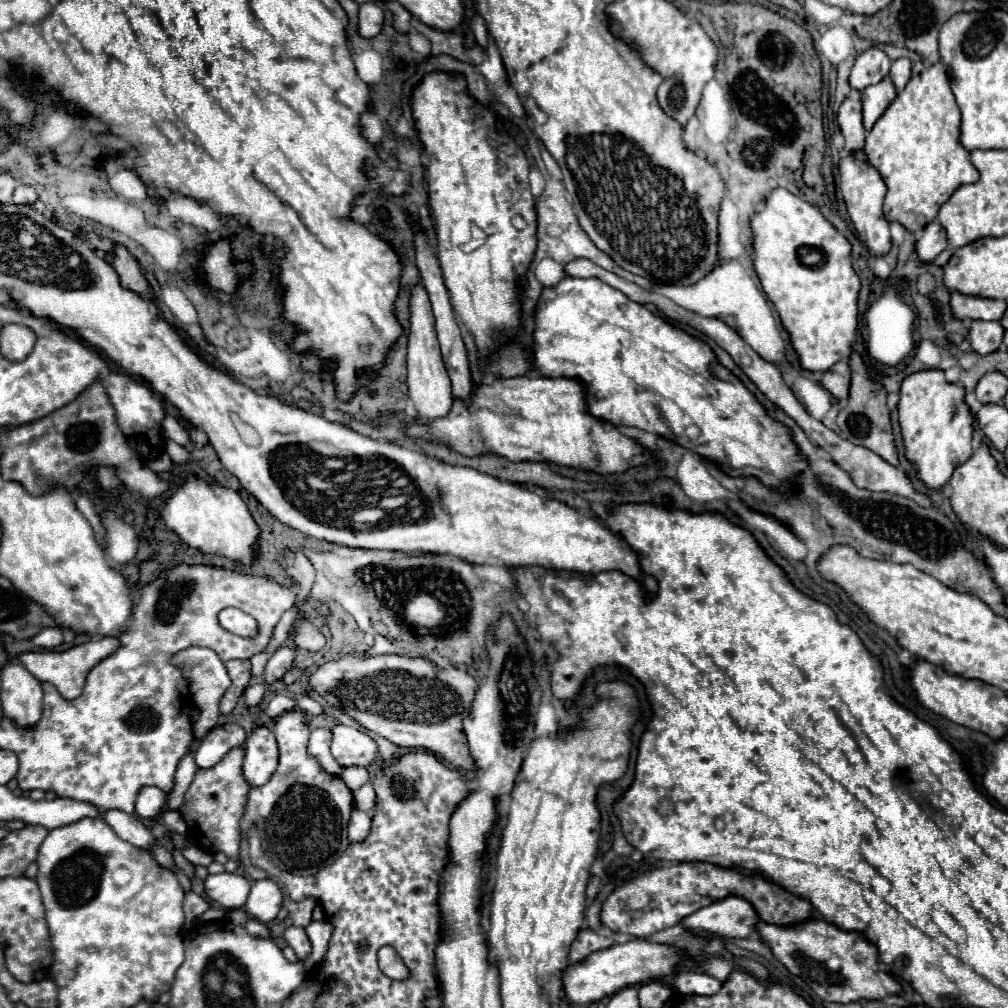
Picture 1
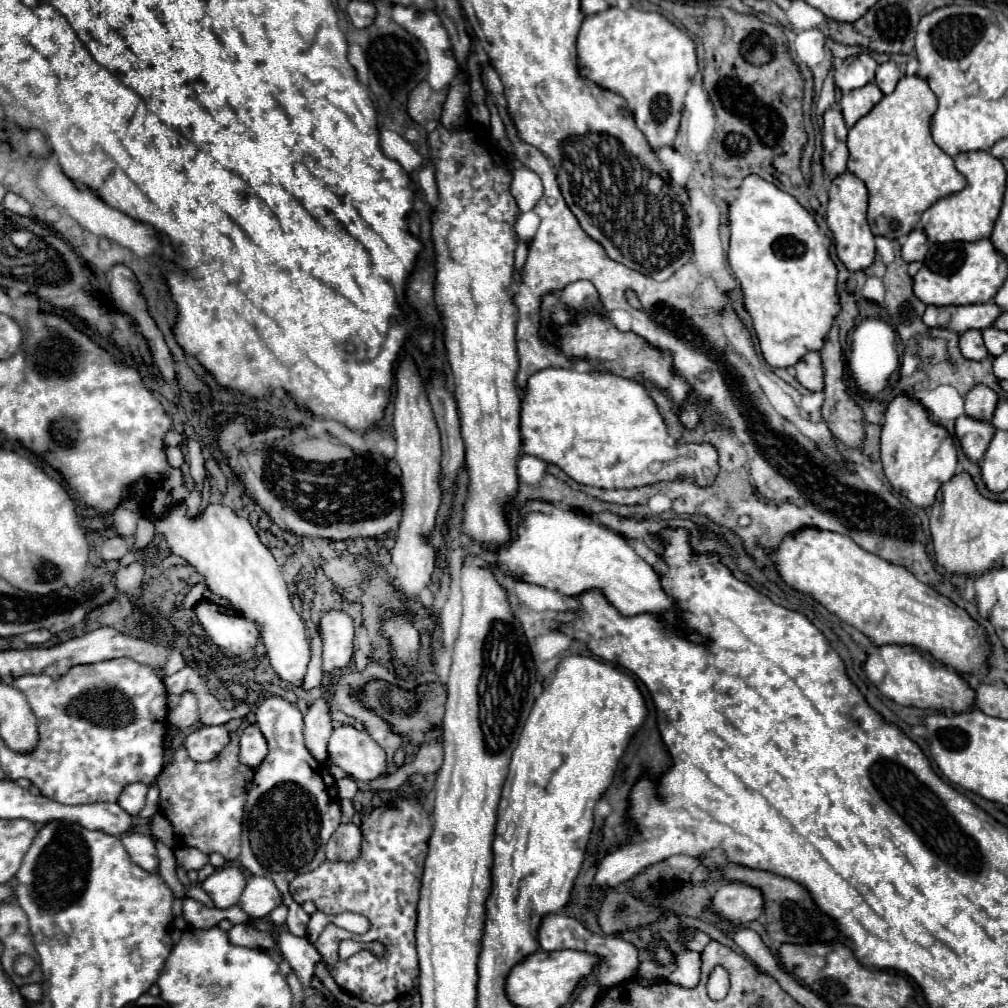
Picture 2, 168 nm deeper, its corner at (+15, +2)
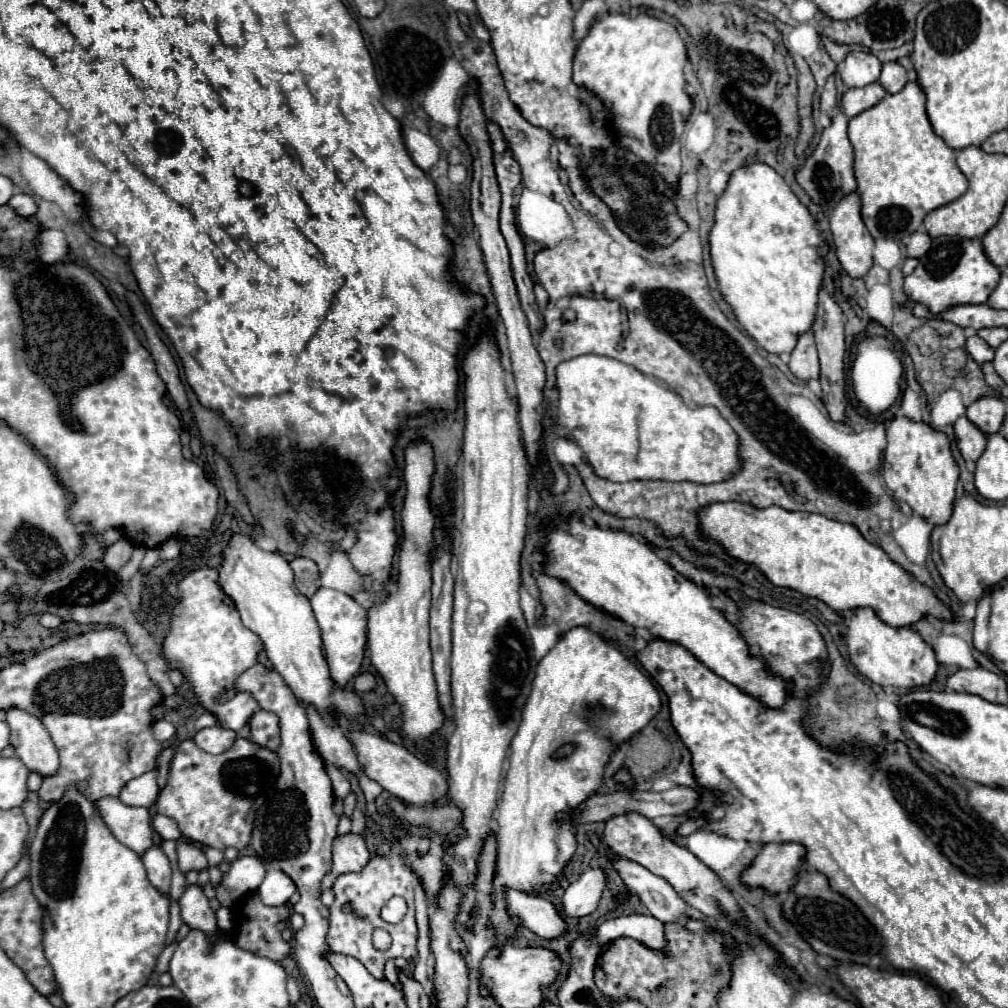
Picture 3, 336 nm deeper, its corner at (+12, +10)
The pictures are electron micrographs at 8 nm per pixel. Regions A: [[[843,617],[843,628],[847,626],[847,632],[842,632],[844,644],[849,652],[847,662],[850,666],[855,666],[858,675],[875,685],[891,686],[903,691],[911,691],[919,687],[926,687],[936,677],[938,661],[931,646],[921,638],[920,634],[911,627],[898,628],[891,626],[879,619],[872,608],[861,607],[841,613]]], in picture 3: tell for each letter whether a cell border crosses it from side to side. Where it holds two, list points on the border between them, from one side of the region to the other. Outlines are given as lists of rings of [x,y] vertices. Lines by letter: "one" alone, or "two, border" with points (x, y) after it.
A: one

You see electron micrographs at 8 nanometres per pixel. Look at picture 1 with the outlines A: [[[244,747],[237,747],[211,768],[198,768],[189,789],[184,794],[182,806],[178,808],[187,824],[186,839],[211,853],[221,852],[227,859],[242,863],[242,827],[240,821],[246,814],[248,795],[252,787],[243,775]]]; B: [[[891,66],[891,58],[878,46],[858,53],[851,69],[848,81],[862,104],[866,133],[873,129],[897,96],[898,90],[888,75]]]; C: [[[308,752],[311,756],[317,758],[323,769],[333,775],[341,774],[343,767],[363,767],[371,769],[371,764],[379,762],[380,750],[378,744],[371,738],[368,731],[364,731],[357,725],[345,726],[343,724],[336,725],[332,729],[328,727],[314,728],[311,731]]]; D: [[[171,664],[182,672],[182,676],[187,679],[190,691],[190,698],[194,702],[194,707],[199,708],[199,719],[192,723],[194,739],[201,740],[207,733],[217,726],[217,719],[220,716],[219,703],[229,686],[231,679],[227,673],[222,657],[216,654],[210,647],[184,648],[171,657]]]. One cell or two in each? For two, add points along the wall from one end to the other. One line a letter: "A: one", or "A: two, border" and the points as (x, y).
A: one
B: two, border (887, 75), (877, 83), (872, 83), (865, 87), (858, 94)
C: two, border (332, 729), (330, 751), (334, 759), (342, 767)
D: one

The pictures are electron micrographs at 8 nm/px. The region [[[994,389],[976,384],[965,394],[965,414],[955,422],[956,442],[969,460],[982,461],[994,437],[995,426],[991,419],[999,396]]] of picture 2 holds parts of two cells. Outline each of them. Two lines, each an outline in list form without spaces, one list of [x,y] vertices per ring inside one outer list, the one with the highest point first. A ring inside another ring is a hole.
[[[976,384],[965,394],[965,414],[977,421],[991,421],[999,396],[994,389]]]
[[[966,414],[959,416],[955,422],[956,442],[961,447],[969,460],[982,461],[988,445],[994,437],[995,426],[991,421],[977,421]]]

